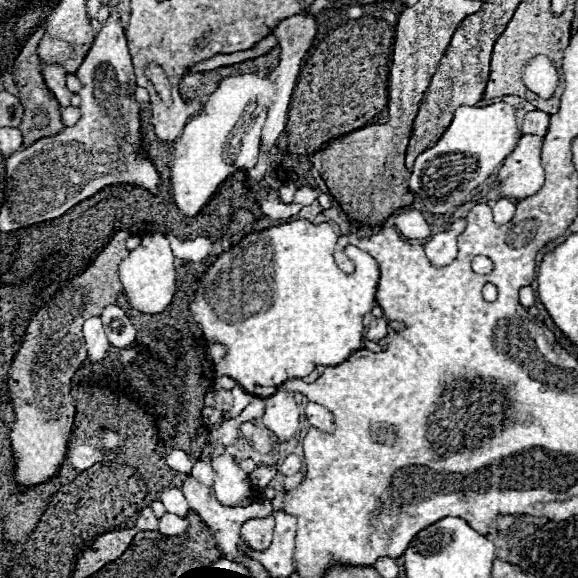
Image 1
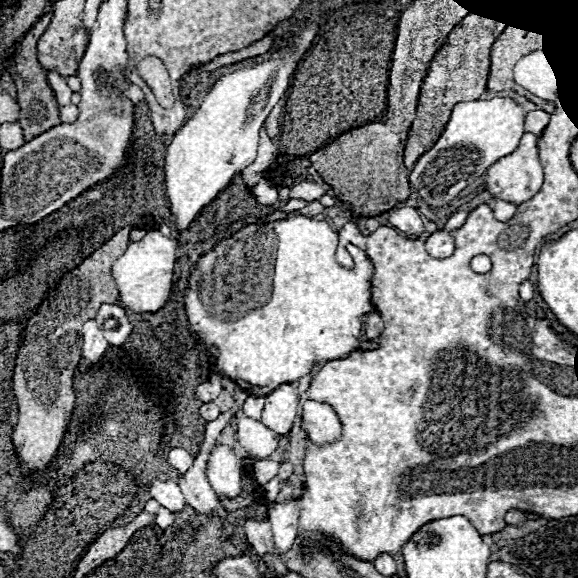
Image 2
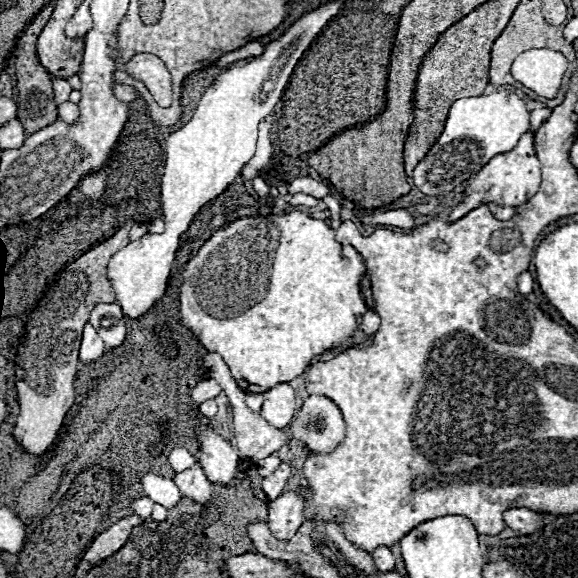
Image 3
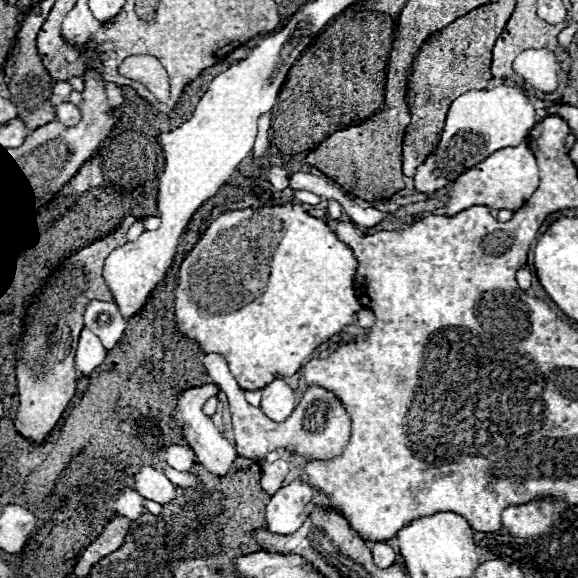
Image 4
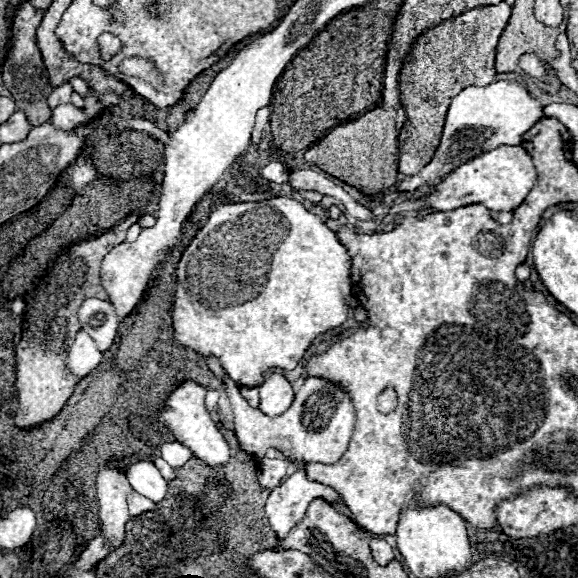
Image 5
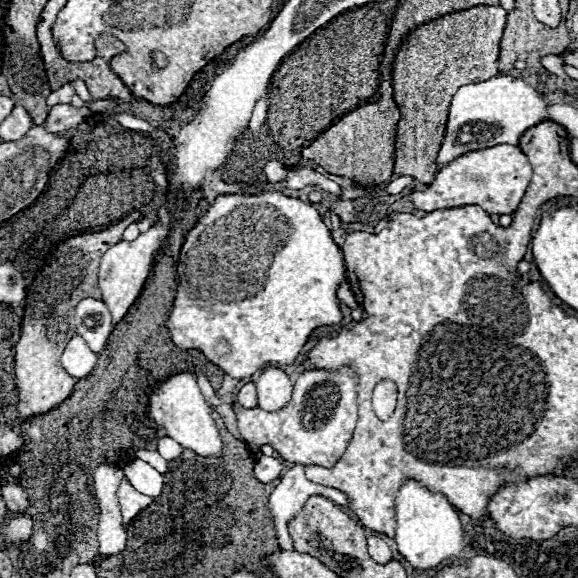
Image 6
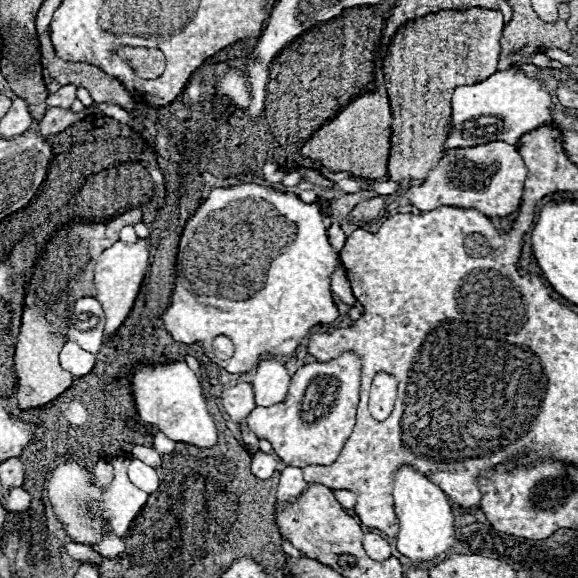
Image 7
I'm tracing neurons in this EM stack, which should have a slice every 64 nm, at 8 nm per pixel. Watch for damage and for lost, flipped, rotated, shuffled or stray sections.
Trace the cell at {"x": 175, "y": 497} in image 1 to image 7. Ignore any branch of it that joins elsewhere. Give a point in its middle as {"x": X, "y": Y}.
{"x": 143, "y": 476}

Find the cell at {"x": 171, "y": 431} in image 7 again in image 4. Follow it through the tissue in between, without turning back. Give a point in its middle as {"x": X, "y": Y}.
{"x": 213, "y": 450}

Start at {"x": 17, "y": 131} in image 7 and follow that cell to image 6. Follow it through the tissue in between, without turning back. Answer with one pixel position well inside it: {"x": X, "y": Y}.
{"x": 15, "y": 126}

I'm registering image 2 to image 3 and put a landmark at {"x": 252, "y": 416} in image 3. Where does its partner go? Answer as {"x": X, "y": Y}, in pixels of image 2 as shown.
{"x": 252, "y": 416}

